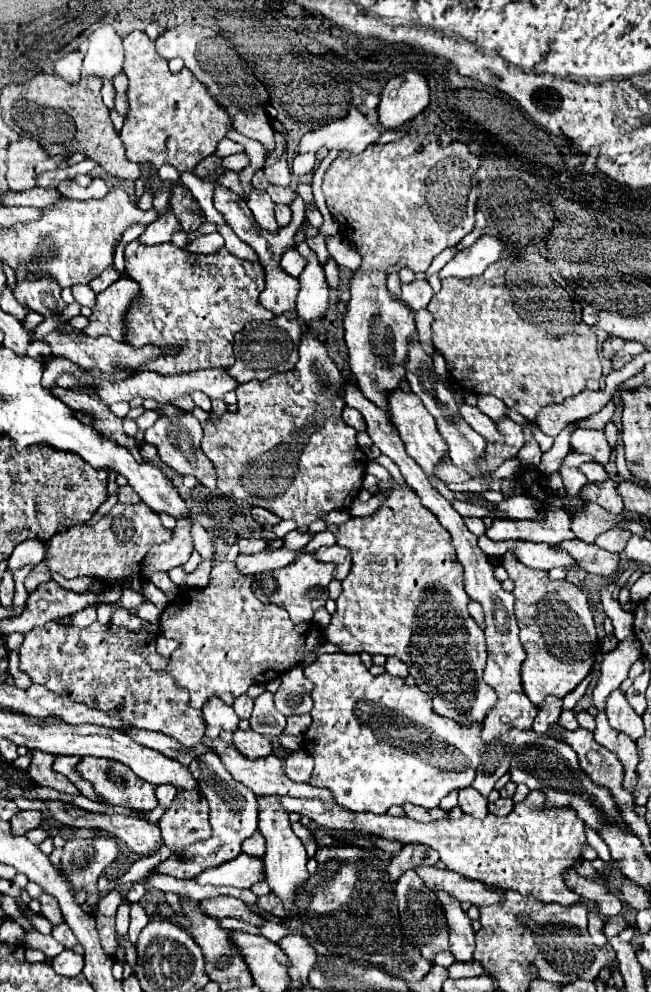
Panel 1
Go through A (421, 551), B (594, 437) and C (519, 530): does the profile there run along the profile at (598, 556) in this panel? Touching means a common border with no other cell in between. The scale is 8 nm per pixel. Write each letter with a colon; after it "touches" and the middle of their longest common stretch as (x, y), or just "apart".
A: apart
B: apart
C: touches (566, 540)

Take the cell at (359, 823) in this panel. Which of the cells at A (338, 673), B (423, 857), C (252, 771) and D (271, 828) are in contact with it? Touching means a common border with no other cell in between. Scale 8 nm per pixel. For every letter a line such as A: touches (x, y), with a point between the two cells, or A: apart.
A: touches (359, 811)
B: touches (426, 845)
C: touches (308, 798)
D: touches (282, 805)

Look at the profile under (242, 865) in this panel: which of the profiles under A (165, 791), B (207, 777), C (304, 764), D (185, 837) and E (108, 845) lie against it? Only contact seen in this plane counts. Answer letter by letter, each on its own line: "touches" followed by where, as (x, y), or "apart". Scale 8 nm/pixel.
A: apart
B: touches (218, 865)
C: apart
D: apart
E: apart

